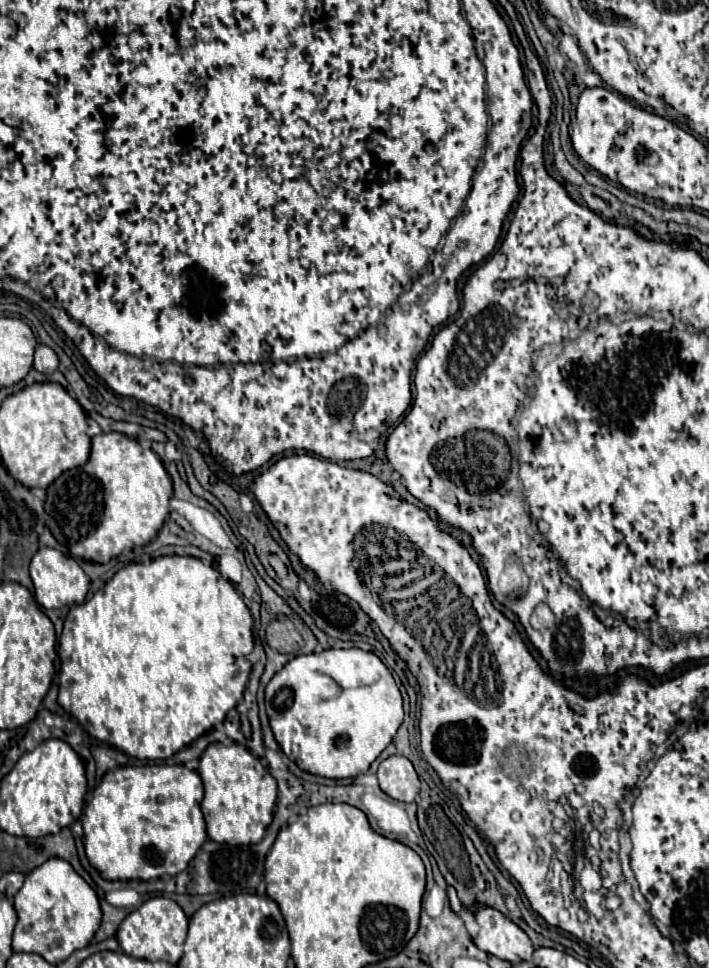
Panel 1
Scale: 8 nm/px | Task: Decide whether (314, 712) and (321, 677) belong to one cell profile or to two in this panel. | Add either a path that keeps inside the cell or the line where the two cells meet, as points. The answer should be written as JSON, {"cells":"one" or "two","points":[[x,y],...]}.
{"cells":"one","points":[[307,695]]}

